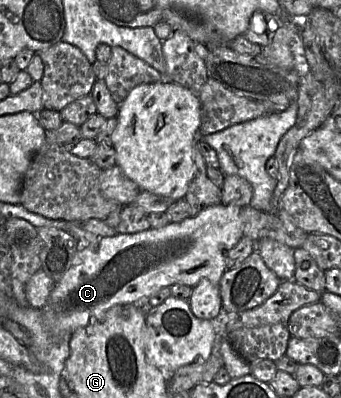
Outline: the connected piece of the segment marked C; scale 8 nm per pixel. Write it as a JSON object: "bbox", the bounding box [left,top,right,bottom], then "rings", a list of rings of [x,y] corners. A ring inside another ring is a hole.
{"bbox":[41,204,243,339],"rings":[[[222,204],[207,207],[194,217],[189,217],[180,223],[170,222],[165,227],[159,229],[151,228],[146,231],[134,234],[117,233],[111,237],[103,237],[99,240],[97,246],[95,244],[90,244],[89,247],[77,251],[70,268],[62,276],[62,278],[54,284],[47,304],[41,309],[43,312],[45,312],[45,324],[49,328],[51,334],[55,336],[55,338],[69,339],[75,330],[86,327],[95,321],[101,320],[110,308],[116,305],[140,304],[164,287],[171,287],[172,285],[179,284],[193,288],[203,279],[210,281],[214,286],[218,286],[222,275],[227,270],[225,264],[226,255],[228,251],[231,250],[242,237],[243,230],[241,221],[241,208],[235,205],[224,206]]]}

